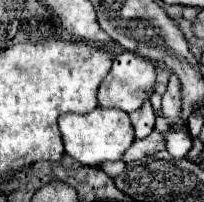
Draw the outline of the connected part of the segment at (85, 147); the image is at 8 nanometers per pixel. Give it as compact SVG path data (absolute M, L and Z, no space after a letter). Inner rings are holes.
M96 107L86 115L60 115L58 125L60 125L66 155L86 167L100 167L106 161L118 161L122 153L128 151L128 145L132 145L134 141L128 113L120 109Z

